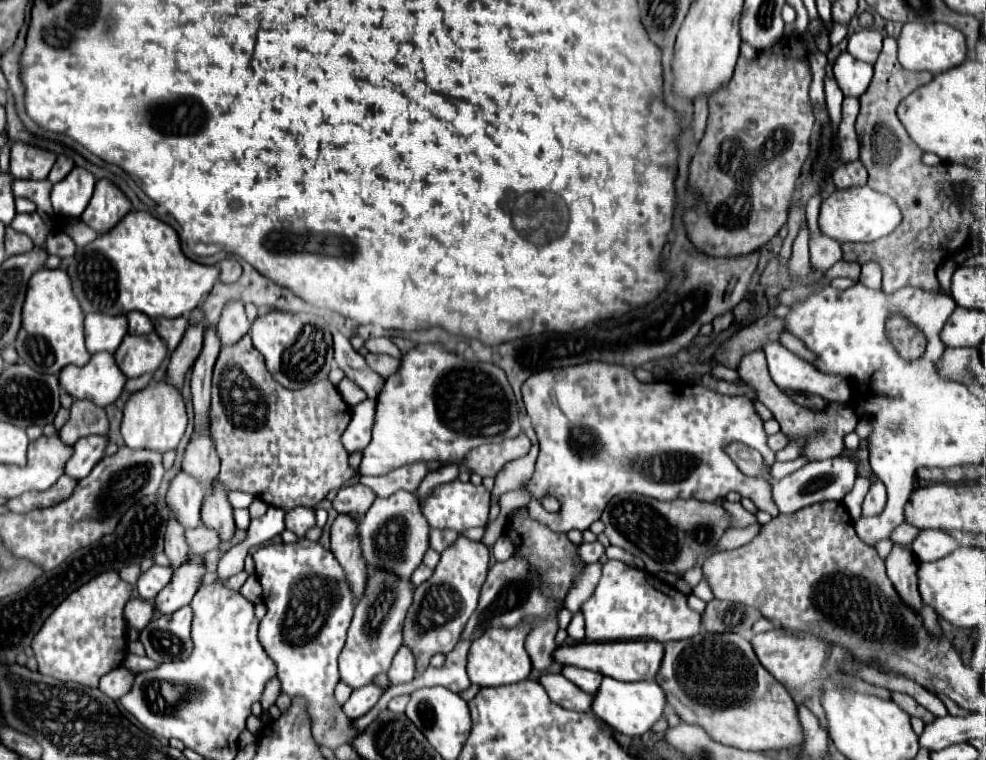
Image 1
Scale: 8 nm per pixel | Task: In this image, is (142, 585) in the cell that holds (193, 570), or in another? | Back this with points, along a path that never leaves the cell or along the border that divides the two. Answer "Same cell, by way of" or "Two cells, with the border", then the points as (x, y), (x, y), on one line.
Two cells, with the border (154, 600), (157, 594), (171, 582), (173, 571)

